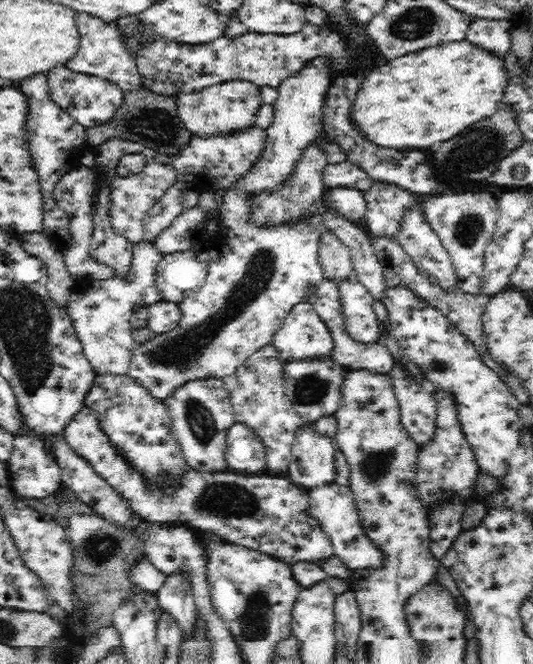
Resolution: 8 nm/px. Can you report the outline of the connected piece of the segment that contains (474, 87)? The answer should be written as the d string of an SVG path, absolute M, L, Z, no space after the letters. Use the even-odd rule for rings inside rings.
M469 41L436 46L419 53L387 60L360 75L360 89L349 108L349 121L372 144L396 150L424 150L432 144L444 142L460 134L474 122L488 118L500 108L500 100L508 81L504 60L478 50Z

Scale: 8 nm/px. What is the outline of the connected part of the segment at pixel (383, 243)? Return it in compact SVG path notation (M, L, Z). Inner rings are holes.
M366 229L370 242L372 243L377 259L380 260L384 275L384 292L390 291L398 287L406 287L416 299L426 303L430 309L436 309L442 313L451 324L461 333L466 335L484 355L484 349L481 348L481 322L480 316L482 308L488 302L488 297L476 297L473 292L467 293L458 287L446 288L437 280L433 280L429 274L422 272L414 262L412 256L404 250L404 247L399 243L399 240L394 234L382 234L378 236Z

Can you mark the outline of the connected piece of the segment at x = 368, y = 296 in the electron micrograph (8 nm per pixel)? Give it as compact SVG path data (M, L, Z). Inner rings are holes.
M356 279L339 284L345 334L360 343L380 342L380 324L372 307L373 294Z

